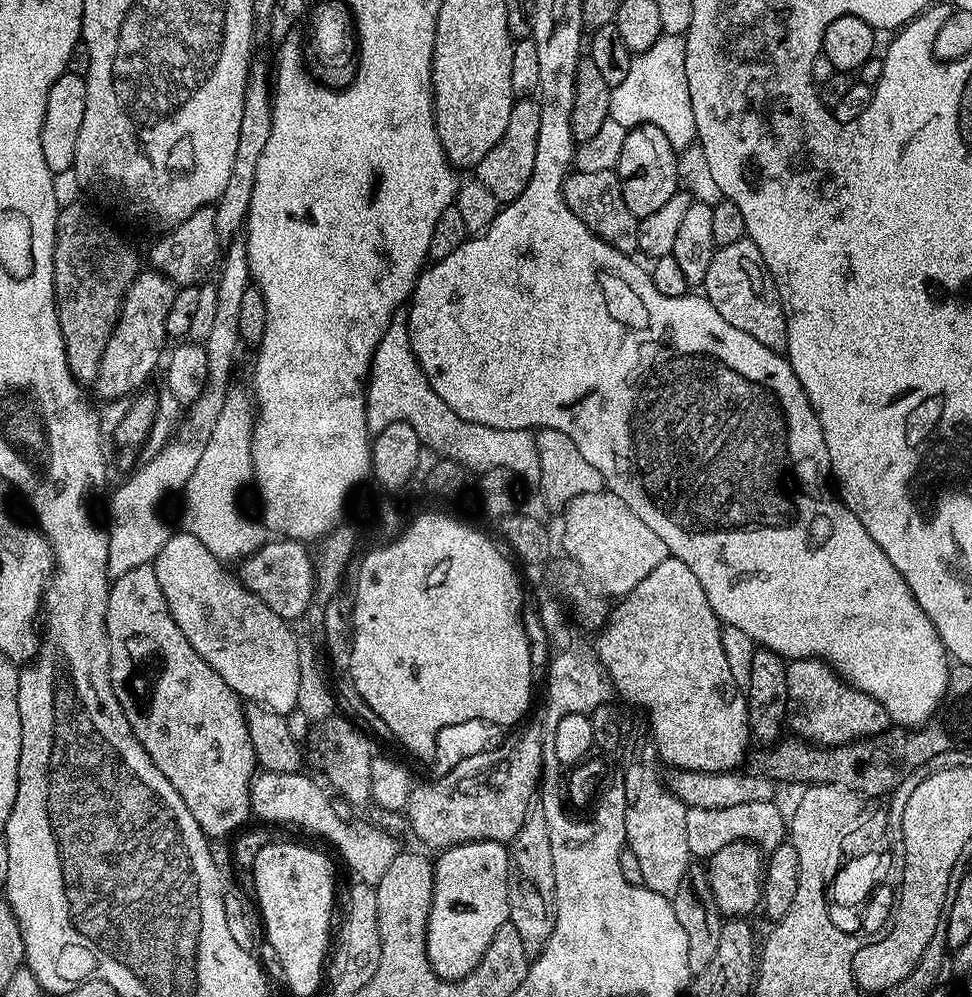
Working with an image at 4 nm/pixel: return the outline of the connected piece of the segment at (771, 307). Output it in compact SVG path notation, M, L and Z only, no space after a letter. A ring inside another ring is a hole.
M750 239L730 242L730 246L717 247L714 258L710 262L710 270L706 270L706 278L702 285L703 295L730 322L730 326L738 326L738 330L746 330L750 338L758 338L762 346L770 346L770 350L784 354L788 351L788 335L786 334L786 318L784 306L776 283L762 258L762 250L754 246Z

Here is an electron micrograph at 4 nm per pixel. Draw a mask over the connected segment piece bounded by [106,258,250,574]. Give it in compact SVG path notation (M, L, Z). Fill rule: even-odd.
M221 259L218 275L215 277L218 307L214 317L214 326L210 329L210 338L203 342L208 352L208 376L203 383L200 396L187 409L187 416L180 428L180 436L166 445L152 460L140 467L112 496L108 504L107 566L109 573L119 574L136 569L140 565L155 561L172 535L172 529L162 510L164 498L183 490L186 482L198 465L204 446L218 420L225 402L226 392L232 379L232 367L236 364L236 351L242 348L238 330L238 309L242 306L242 294L250 287L248 261Z

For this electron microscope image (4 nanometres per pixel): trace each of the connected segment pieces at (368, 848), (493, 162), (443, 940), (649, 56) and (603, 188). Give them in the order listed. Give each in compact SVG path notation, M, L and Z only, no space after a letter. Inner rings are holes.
M257 771L248 791L248 806L253 817L269 820L272 824L293 824L304 832L321 836L328 844L340 851L340 856L357 872L365 884L375 885L386 874L386 866L394 862L398 845L391 832L372 824L351 824L351 819L334 814L332 800L303 771L290 774Z
M520 98L513 103L510 110L510 122L506 122L506 134L502 134L500 141L490 150L490 154L486 154L486 158L482 158L482 162L478 162L474 169L475 179L482 182L482 186L486 186L486 190L490 190L490 194L494 194L494 198L501 202L507 202L518 198L518 194L522 194L522 190L526 190L526 182L530 182L530 174L534 174L534 153L538 150L538 134L542 130L540 124L544 120L541 105L532 98Z
M471 840L445 848L432 869L432 905L428 915L428 961L444 980L466 978L482 962L494 934L508 919L508 848L493 840Z
M662 34L650 50L635 53L626 79L611 88L609 117L622 127L637 128L640 124L657 124L670 138L670 146L681 150L696 141L694 106L690 106L690 86L686 86L686 42L684 36Z
M594 170L593 172L571 171L564 179L564 201L595 236L608 244L613 244L620 252L629 254L637 251L638 217L630 214L630 206L626 206L626 198L622 198L620 178L615 171Z

